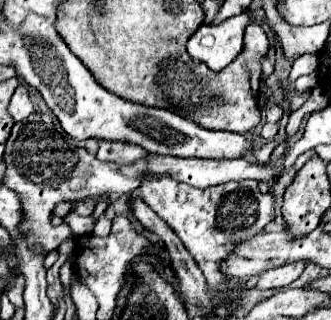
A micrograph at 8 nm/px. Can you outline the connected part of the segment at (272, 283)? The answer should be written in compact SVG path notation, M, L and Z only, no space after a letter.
M294 262L294 264L284 264L278 268L272 268L268 272L262 272L258 278L256 288L258 290L280 290L292 284L304 270L306 262Z

